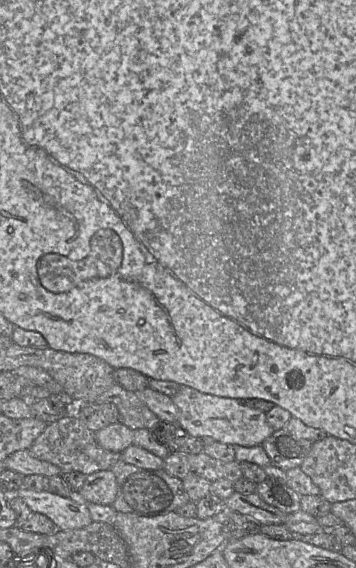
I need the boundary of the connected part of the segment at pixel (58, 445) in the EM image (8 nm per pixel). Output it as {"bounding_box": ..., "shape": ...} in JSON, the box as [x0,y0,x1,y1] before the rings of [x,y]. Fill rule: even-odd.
{"bounding_box":[28,408,121,476],"shape":[[[74,408],[68,415],[48,423],[28,450],[33,457],[58,466],[62,472],[78,471],[86,476],[102,470],[111,470],[112,466],[121,460],[121,453],[105,450],[97,444],[95,432],[79,420]]]}

